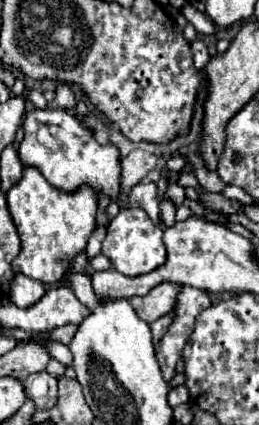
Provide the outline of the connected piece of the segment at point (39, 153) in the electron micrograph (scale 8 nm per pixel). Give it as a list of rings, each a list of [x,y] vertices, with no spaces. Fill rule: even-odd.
[[[34,109],[26,113],[24,117],[24,139],[18,147],[20,159],[24,165],[36,167],[48,183],[62,191],[76,191],[80,185],[90,185],[94,191],[100,191],[108,197],[116,197],[120,189],[120,161],[118,161],[118,149],[114,145],[98,145],[94,135],[80,125],[76,117],[62,109]],[[34,123],[46,125],[52,133],[52,137],[58,143],[58,151],[52,151],[48,147],[42,147],[36,141],[36,129]]]

